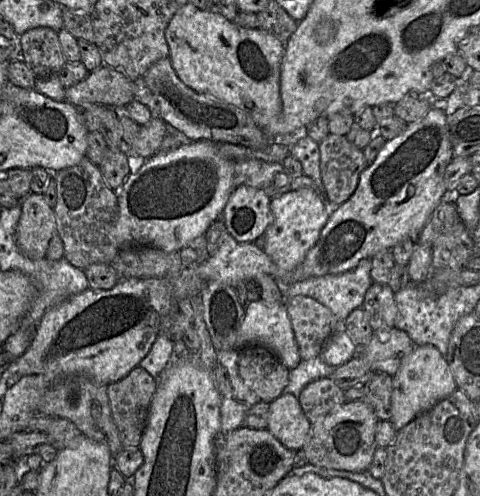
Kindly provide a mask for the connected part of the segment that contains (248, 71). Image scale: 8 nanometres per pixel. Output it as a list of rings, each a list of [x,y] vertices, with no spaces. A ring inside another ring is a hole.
[[[187,2],[171,19],[165,39],[173,69],[185,85],[245,111],[260,129],[281,123],[280,70],[285,45],[275,36],[261,29],[239,27],[217,11],[200,10]]]

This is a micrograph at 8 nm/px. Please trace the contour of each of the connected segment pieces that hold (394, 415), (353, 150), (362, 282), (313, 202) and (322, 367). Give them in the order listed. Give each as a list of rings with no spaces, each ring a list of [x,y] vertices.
[[[430,344],[415,346],[392,380],[390,421],[397,431],[458,388],[446,357]]]
[[[329,134],[319,143],[320,173],[326,199],[332,206],[346,202],[355,192],[361,173],[368,167],[362,149],[349,142],[346,136]]]
[[[364,258],[355,268],[341,274],[311,277],[297,282],[282,282],[281,293],[284,300],[298,295],[311,297],[328,307],[337,322],[344,322],[354,309],[363,306],[366,292],[373,283],[371,268],[372,258]]]
[[[312,189],[286,192],[271,199],[273,221],[264,233],[264,252],[282,274],[290,274],[304,261],[326,225],[330,209],[324,197]]]
[[[321,356],[301,361],[300,364],[289,372],[289,383],[283,393],[293,394],[298,398],[301,391],[311,382],[330,377],[336,367],[327,364]]]

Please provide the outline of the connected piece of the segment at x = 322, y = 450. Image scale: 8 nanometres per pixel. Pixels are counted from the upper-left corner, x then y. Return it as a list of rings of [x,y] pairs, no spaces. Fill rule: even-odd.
[[[347,401],[336,406],[322,420],[311,424],[311,431],[302,451],[307,461],[318,467],[351,472],[368,470],[378,447],[375,431],[379,421],[374,408],[367,401]]]

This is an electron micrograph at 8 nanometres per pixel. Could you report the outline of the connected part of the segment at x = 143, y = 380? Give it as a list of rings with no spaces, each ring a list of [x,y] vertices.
[[[137,366],[128,375],[107,386],[111,415],[117,427],[123,449],[139,447],[145,430],[151,400],[157,388],[157,379],[145,369]]]

